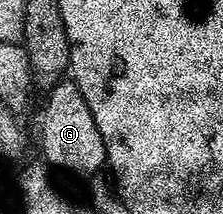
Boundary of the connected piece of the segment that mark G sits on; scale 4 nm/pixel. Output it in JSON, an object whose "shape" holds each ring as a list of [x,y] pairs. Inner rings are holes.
{"shape":[[[58,80],[48,91],[49,99],[45,102],[45,111],[41,114],[41,150],[44,161],[50,167],[58,166],[71,173],[87,172],[96,175],[100,166],[106,165],[103,136],[99,136],[99,128],[95,128],[95,116],[91,116],[91,108],[87,108],[87,100],[83,100],[83,92],[71,80]]]}

